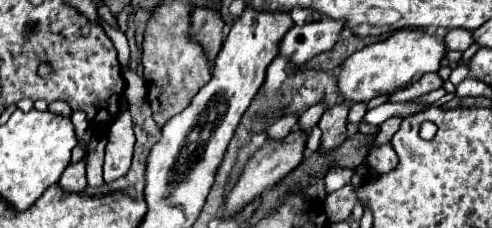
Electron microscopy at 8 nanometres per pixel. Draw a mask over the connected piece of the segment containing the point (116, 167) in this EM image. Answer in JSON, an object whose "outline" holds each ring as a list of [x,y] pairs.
{"outline":[[[123,110],[121,118],[117,118],[117,122],[113,122],[113,126],[109,128],[109,142],[105,148],[103,166],[105,182],[113,182],[127,174],[133,156],[133,144],[135,144],[133,118],[129,110]]]}

